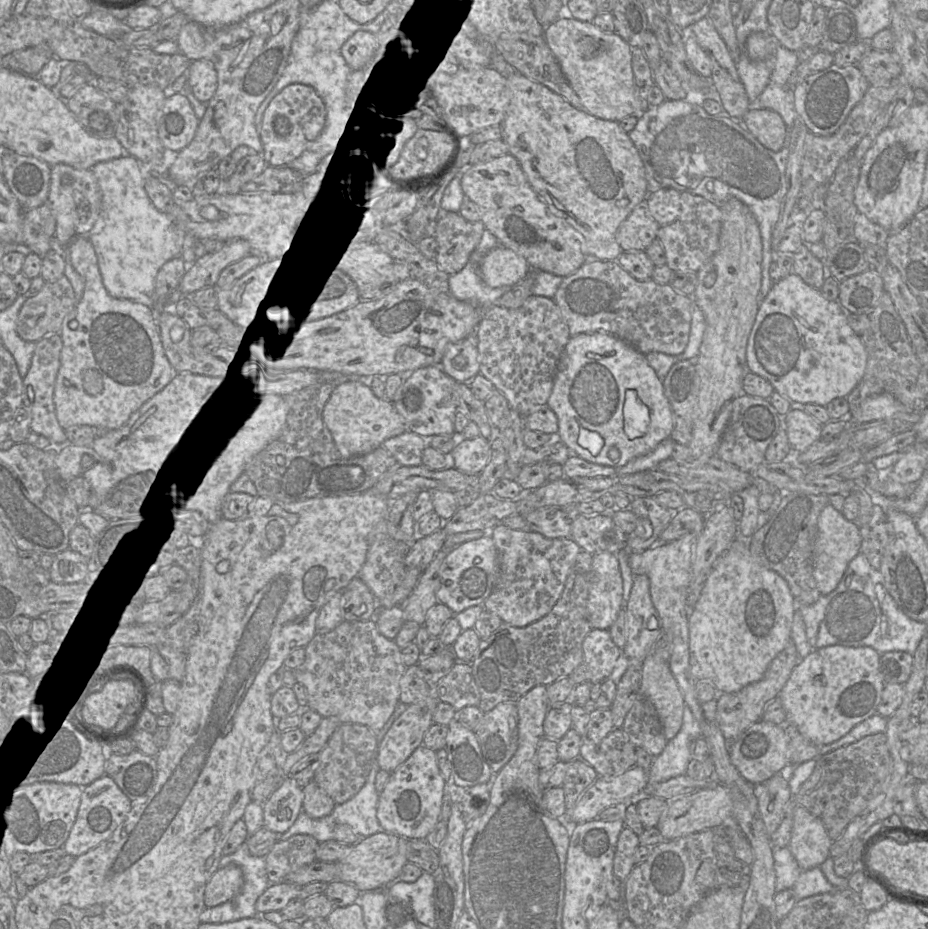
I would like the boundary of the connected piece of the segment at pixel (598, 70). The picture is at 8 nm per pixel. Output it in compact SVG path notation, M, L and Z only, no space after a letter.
M563 13L544 27L543 37L579 97L583 111L600 119L619 122L629 116L638 118L645 109L634 82L631 46L618 34L603 32L592 22L582 22Z

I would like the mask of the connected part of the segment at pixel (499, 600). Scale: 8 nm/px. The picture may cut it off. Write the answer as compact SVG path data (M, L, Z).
M503 524L495 526L487 535L492 537L497 550L498 579L483 603L484 609L499 616L504 623L520 628L542 619L560 598L581 547L571 537L550 539L535 531L513 530Z

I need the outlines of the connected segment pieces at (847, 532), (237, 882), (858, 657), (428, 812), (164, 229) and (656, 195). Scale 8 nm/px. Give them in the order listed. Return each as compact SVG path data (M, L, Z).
M827 504L817 520L817 534L813 546L813 577L821 595L831 593L839 584L849 562L860 553L861 534L857 522L848 521L842 513Z
M229 864L219 868L206 885L206 907L218 906L234 899L241 892L243 885L243 872L238 865Z
M831 645L819 649L814 649L806 657L799 659L797 665L791 672L788 681L778 696L786 711L788 723L796 726L799 732L814 744L824 746L839 740L845 736L854 726L876 714L877 707L881 701L882 692L885 687L885 683L880 672L880 656L881 654L872 647L846 647L841 645Z
M420 745L394 772L380 793L377 818L384 831L406 839L425 839L440 820L444 795L448 791L436 752Z
M129 154L109 161L99 162L91 168L91 171L94 173L102 193L102 207L100 216L98 220L95 222L90 232L87 234L87 238L92 243L93 248L95 250L99 270L102 276L102 281L105 286L105 289L107 290L110 296L118 299L134 300L137 298L141 298L142 296L147 296L148 298L153 299L153 293L155 290L155 280L159 270L167 261L175 257L181 257L182 255L182 249L187 233L185 233L183 230L181 230L175 225L175 220L178 217L179 206L175 204L172 207L172 210L167 214L162 213L155 208L155 206L149 199L144 187L144 179L149 175L149 173L145 171L145 167L136 158Z
M662 188L649 193L642 205L659 226L674 222L681 213L680 191L674 188Z

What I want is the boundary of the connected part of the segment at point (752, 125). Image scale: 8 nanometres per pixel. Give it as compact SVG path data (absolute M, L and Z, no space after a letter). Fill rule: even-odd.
M750 108L741 123L766 148L774 152L782 149L786 137L786 124L776 111Z

